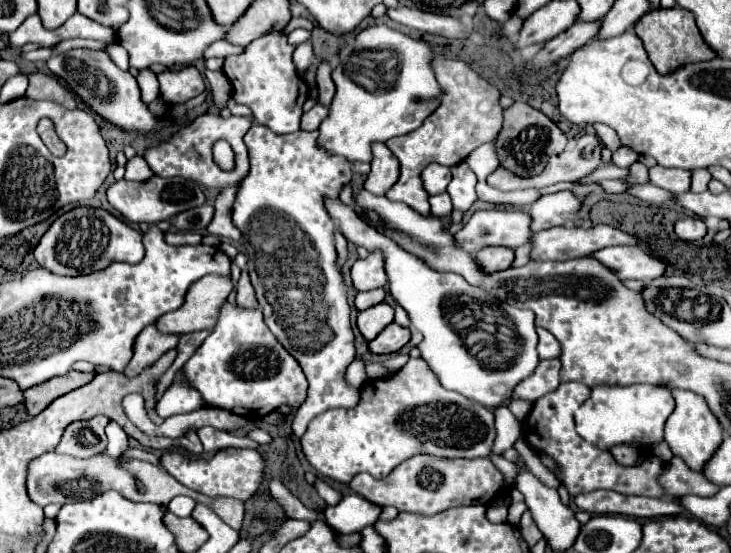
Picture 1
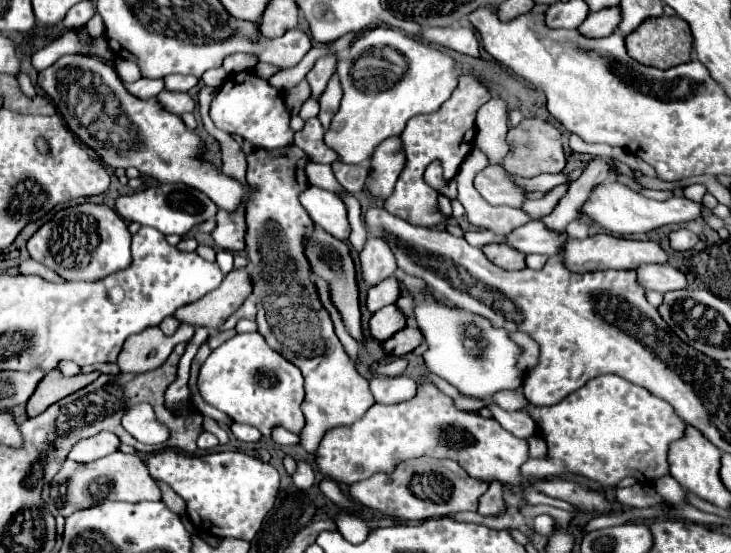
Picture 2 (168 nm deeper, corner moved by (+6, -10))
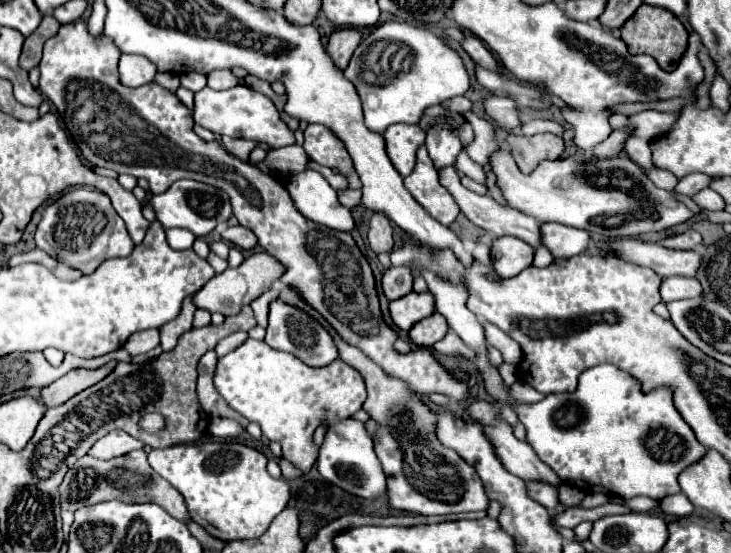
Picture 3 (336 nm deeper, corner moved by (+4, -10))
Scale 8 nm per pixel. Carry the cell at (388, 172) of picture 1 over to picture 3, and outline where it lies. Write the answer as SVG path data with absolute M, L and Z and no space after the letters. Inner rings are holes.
M392 125L384 131L386 151L396 171L406 177L412 173L416 163L416 151L424 145L426 133L418 125Z

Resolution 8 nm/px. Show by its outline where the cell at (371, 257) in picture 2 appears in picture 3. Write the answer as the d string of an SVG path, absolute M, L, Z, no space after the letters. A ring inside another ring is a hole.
M376 211L370 217L370 231L368 231L368 243L372 247L372 251L376 253L388 253L392 249L392 225L390 219L382 213Z

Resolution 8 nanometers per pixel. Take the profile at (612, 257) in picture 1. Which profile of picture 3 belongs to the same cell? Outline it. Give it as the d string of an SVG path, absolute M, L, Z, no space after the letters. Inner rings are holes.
M668 277L662 281L660 287L664 301L676 301L676 299L694 299L702 295L702 285L698 279L688 277Z

